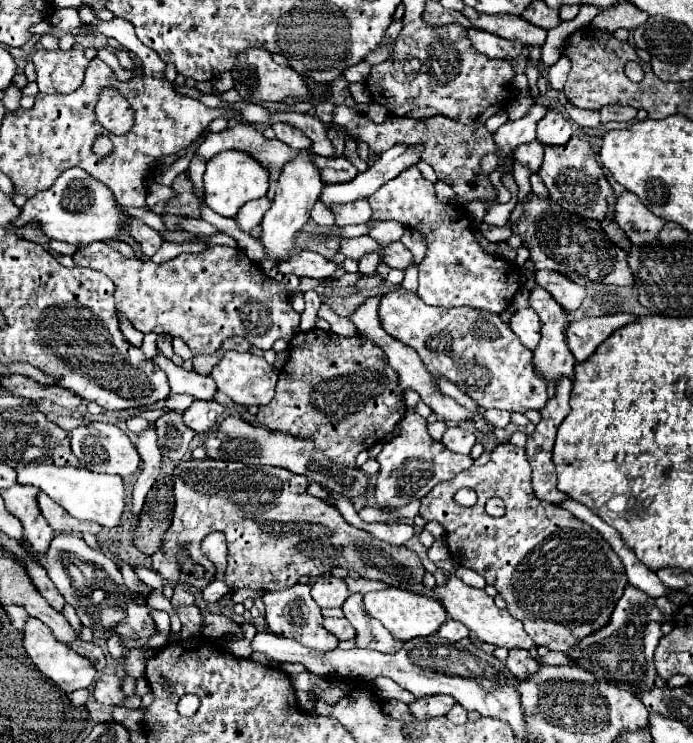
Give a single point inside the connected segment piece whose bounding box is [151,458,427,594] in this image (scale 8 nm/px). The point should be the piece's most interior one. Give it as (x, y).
(276, 532)

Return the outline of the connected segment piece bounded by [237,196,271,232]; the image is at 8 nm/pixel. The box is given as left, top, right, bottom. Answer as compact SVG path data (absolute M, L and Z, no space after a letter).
M267 196L259 198L259 200L251 200L249 204L245 204L245 208L241 208L241 212L237 214L237 226L243 232L251 232L263 218L263 214L271 208L271 200Z

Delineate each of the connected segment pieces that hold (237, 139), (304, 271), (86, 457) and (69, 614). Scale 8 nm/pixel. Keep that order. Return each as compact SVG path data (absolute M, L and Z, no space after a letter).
M235 124L231 128L225 128L221 132L209 132L203 144L199 146L197 154L201 154L205 160L211 160L215 154L223 150L243 150L251 154L255 160L259 160L269 172L279 172L289 158L297 154L297 150L289 148L287 144L279 140L267 140L255 126L251 124Z
M297 252L293 258L279 262L279 270L283 274L295 274L295 276L307 276L307 278L329 278L335 270L337 264L331 260L325 260L321 254L317 252Z
M91 422L87 426L77 426L71 432L71 448L73 448L73 454L79 458L81 466L91 472L117 474L121 478L127 478L137 472L139 462L141 462L135 446L127 438L127 434L107 422Z
M66 603L62 613L68 620L68 622L71 624L76 634L79 636L81 630L81 622L79 620L79 617L77 616L76 610Z

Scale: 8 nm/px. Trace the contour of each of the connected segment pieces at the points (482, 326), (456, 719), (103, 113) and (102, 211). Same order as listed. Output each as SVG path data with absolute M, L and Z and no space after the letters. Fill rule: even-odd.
M399 288L397 292L389 292L381 298L381 306L379 306L379 318L381 324L385 328L387 334L391 334L393 338L405 342L407 346L415 348L417 354L421 356L423 364L427 366L427 370L433 376L445 376L451 382L455 382L455 386L465 392L467 396L471 396L477 406L481 408L497 408L497 410L507 410L507 412L527 412L527 410L541 410L545 406L545 402L549 400L547 396L547 384L545 380L541 380L541 376L537 376L533 372L533 352L527 350L517 336L513 334L513 330L501 322L501 318L497 314L491 312L477 312L475 308L437 308L437 306L427 306L419 300L419 296L407 292L405 288ZM449 322L463 322L463 328L455 332L451 346L449 346Z
M455 704L455 706L447 712L447 718L449 718L453 724L465 724L465 722L467 722L467 710L461 708L459 704Z
M105 88L97 100L97 120L103 124L105 130L111 134L125 134L133 126L133 110L115 88Z
M69 168L57 178L53 188L37 192L25 202L21 214L13 220L13 228L23 228L35 222L49 240L61 240L83 248L85 244L91 244L95 240L113 240L117 232L123 232L119 228L119 218L129 216L121 212L109 188L97 184L97 180L93 180L81 168Z

